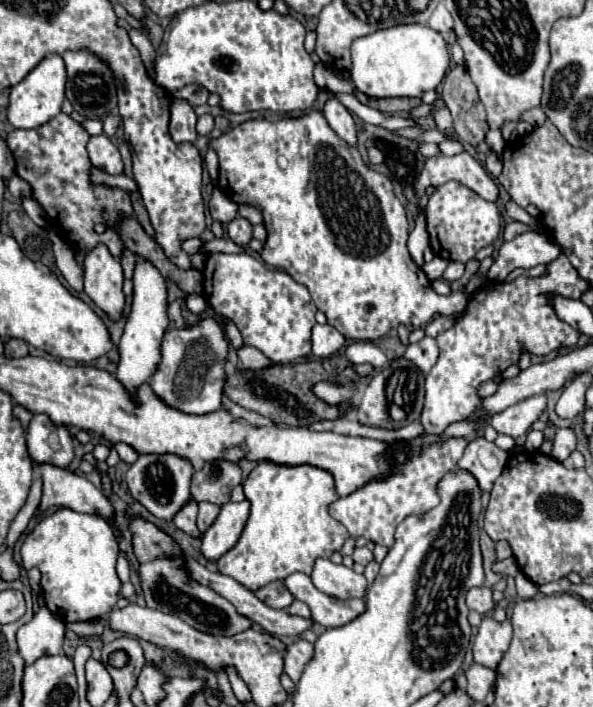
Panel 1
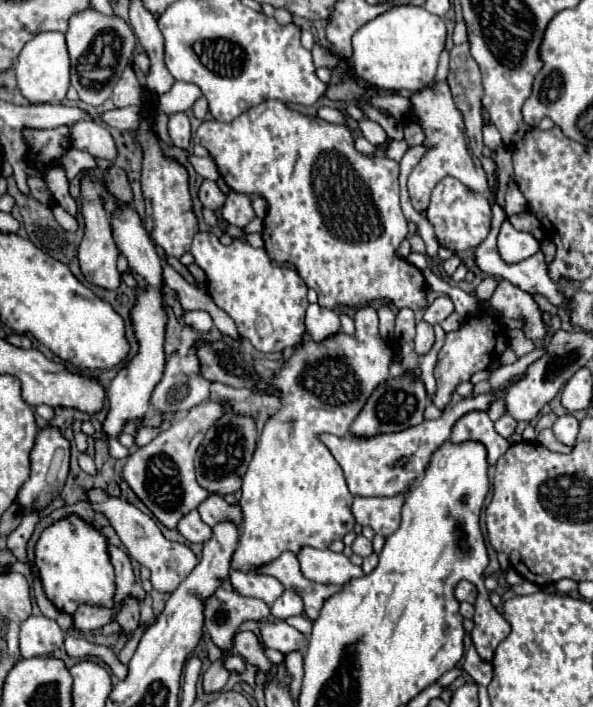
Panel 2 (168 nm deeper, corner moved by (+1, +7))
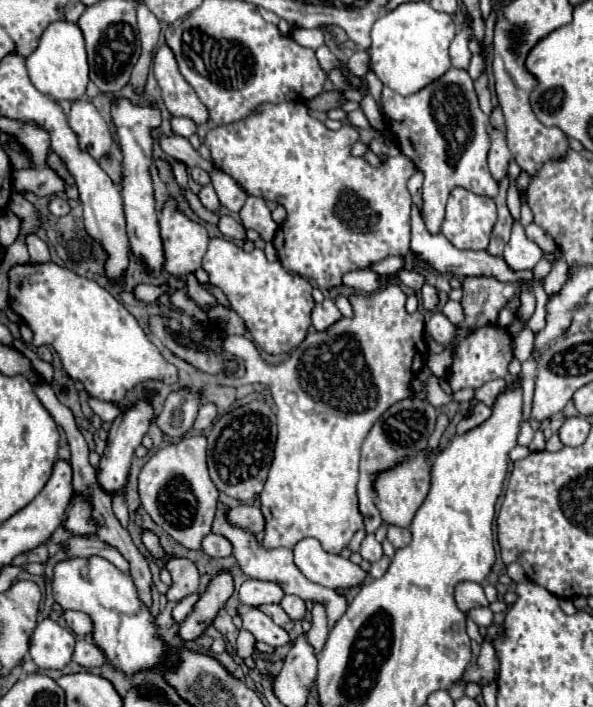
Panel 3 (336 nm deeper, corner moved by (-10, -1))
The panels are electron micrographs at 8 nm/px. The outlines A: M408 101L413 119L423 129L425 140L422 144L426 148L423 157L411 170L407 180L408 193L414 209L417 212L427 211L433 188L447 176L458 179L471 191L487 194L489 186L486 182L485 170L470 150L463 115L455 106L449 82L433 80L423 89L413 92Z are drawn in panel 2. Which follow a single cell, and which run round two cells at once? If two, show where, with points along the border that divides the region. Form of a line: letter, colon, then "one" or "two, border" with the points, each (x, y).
A: one

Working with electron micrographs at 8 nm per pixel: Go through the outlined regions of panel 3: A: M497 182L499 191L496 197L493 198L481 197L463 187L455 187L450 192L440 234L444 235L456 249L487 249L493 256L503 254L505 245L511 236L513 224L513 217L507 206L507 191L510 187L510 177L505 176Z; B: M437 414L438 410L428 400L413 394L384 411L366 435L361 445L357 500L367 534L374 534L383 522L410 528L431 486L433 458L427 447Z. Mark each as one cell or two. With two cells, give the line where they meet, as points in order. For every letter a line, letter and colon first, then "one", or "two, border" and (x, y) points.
A: two, border (493, 198), (492, 200), (496, 205), (496, 219), (490, 233), (487, 248)
B: two, border (426, 448), (393, 467), (382, 471), (373, 480), (374, 503), (383, 521)

